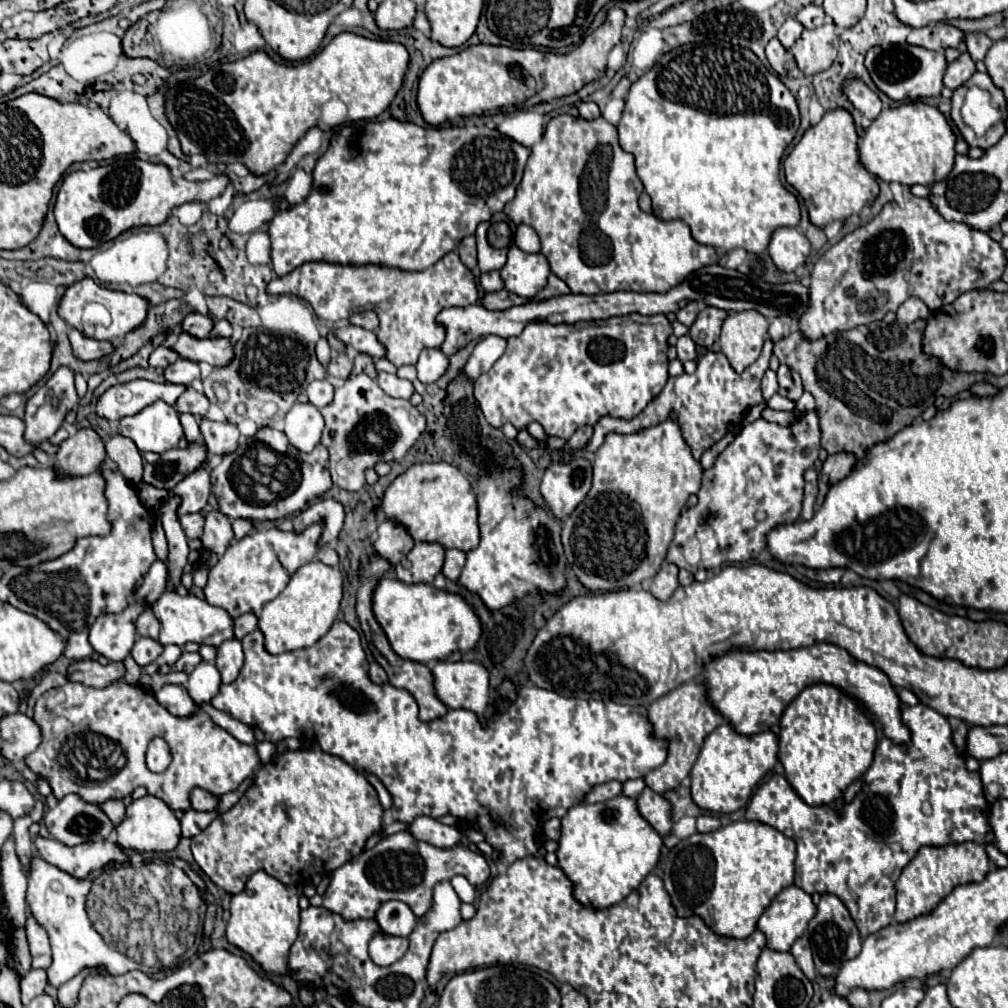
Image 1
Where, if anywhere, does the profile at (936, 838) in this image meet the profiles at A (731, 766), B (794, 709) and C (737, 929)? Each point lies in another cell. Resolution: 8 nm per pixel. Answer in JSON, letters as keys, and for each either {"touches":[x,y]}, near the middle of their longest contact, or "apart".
{"A":{"touches":[755,789]},"B":{"touches":[800,796]},"C":{"touches":[782,834]}}

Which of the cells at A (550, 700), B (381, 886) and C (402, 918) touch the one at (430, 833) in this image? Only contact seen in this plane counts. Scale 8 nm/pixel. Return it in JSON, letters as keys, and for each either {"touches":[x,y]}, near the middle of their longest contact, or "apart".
{"A":{"touches":[424,816]},"B":{"touches":[432,844]},"C":"apart"}

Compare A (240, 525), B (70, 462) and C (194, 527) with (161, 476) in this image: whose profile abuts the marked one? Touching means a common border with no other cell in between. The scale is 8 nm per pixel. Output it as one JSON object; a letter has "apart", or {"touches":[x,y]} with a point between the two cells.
{"A":"apart","B":"apart","C":"apart"}

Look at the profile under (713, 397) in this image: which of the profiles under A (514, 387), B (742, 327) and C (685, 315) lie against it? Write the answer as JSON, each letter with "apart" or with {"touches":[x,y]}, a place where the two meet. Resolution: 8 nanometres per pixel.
{"A":{"touches":[650,401]},"B":{"touches":[748,365]},"C":"apart"}

